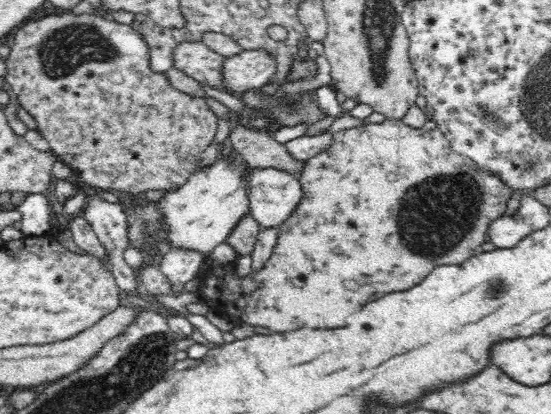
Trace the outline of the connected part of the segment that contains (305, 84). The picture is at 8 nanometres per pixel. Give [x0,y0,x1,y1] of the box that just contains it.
[275,56,347,104]

